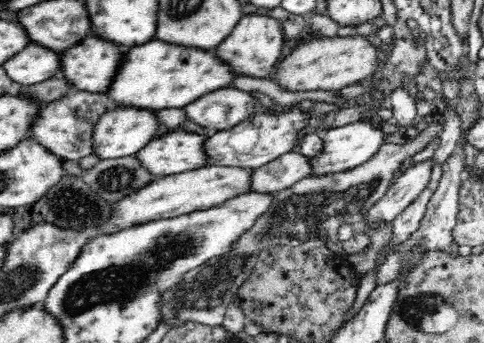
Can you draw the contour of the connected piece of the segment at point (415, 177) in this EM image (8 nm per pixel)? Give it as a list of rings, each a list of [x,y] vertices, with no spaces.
[[[433,156],[400,171],[384,194],[384,198],[366,214],[363,223],[372,223],[373,226],[376,226],[382,221],[389,223],[393,218],[396,218],[428,188],[434,166],[436,163],[434,163]]]

